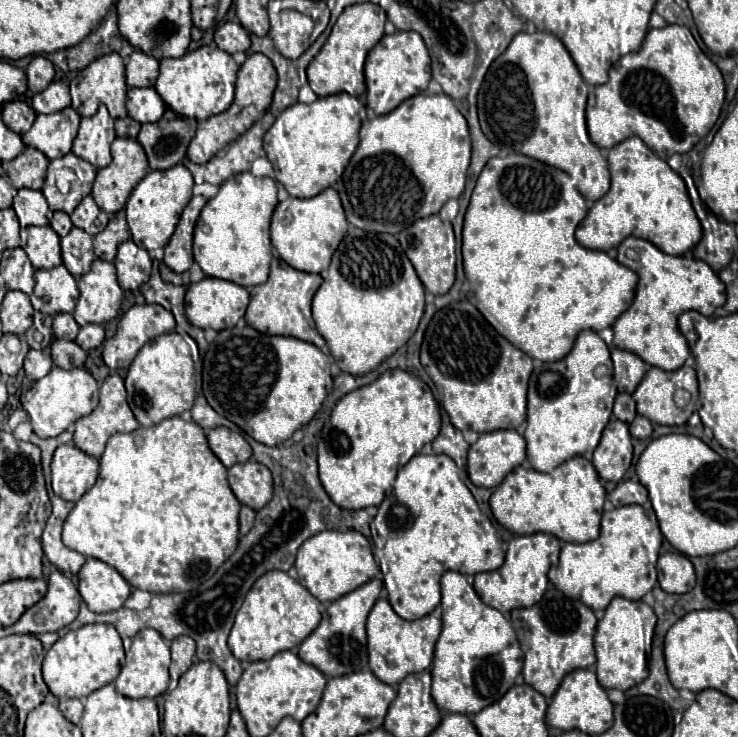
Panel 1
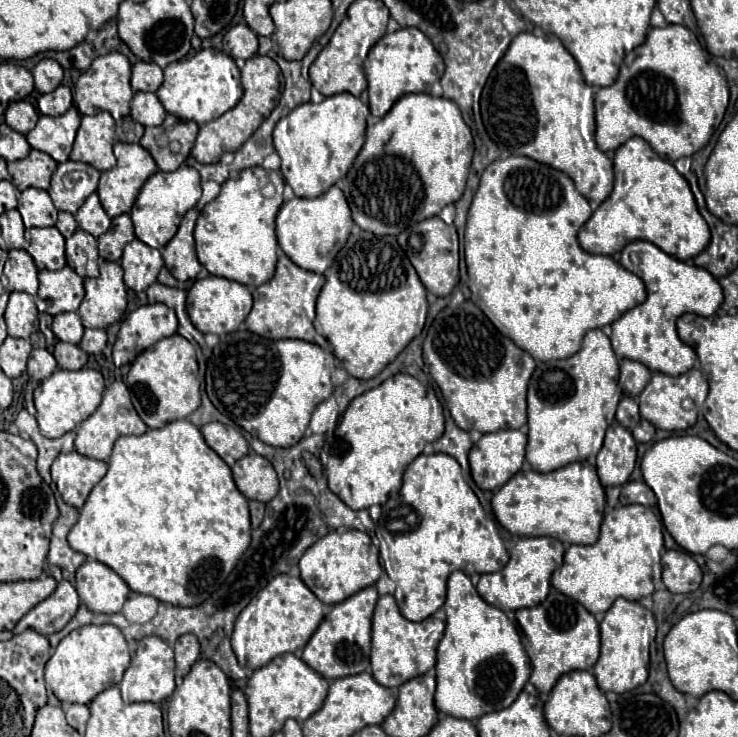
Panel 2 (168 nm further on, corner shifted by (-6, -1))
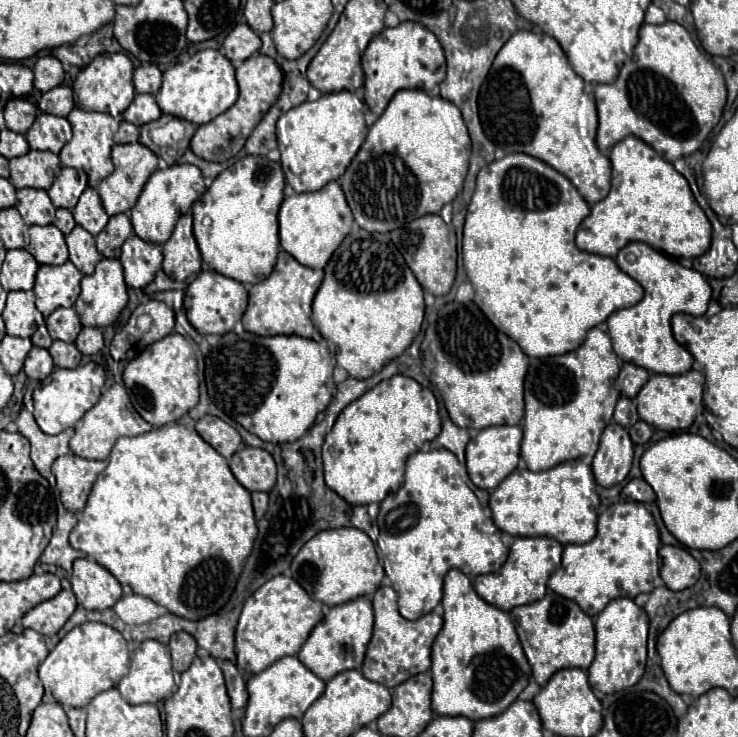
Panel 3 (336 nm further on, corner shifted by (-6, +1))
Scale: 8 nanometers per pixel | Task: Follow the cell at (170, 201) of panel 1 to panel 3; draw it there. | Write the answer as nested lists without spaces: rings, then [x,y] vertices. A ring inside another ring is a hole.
[[[171,165],[165,169],[157,169],[145,183],[143,193],[139,195],[135,207],[131,209],[131,223],[135,235],[149,243],[163,245],[171,237],[177,219],[185,215],[203,193],[205,193],[203,175],[195,165]]]

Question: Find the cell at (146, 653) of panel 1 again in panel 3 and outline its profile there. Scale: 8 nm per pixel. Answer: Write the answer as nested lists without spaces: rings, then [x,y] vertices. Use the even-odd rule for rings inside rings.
[[[153,639],[143,641],[131,657],[131,667],[129,673],[119,681],[117,685],[119,693],[123,695],[123,699],[131,705],[141,705],[141,703],[159,703],[165,701],[167,697],[171,697],[177,691],[175,685],[175,677],[173,677],[173,669],[171,669],[171,655],[169,649],[163,643],[157,643]]]

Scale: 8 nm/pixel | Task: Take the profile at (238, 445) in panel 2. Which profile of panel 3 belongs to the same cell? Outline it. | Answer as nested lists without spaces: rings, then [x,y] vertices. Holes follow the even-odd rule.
[[[205,415],[195,423],[195,431],[225,459],[231,459],[231,455],[243,445],[241,435],[225,421],[213,415]]]

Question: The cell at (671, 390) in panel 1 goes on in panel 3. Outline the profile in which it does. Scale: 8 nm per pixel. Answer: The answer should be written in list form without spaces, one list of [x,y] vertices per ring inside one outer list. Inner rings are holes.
[[[691,369],[683,375],[651,375],[639,395],[633,399],[639,417],[663,431],[685,431],[687,427],[691,427],[699,407],[702,407],[703,383],[705,377],[697,369]]]

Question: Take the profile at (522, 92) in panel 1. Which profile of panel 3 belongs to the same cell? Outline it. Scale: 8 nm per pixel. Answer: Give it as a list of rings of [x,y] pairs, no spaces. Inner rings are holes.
[[[517,31],[501,47],[479,93],[479,117],[495,145],[505,153],[527,153],[545,161],[563,173],[589,205],[609,193],[611,163],[595,143],[595,99],[551,35]]]

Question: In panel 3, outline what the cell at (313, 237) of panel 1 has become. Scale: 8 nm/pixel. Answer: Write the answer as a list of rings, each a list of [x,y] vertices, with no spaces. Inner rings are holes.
[[[331,181],[321,191],[313,193],[297,193],[287,197],[279,211],[279,237],[281,247],[293,255],[301,265],[323,269],[331,259],[333,251],[341,245],[345,235],[349,235],[353,225],[353,213],[345,201],[341,187]]]

